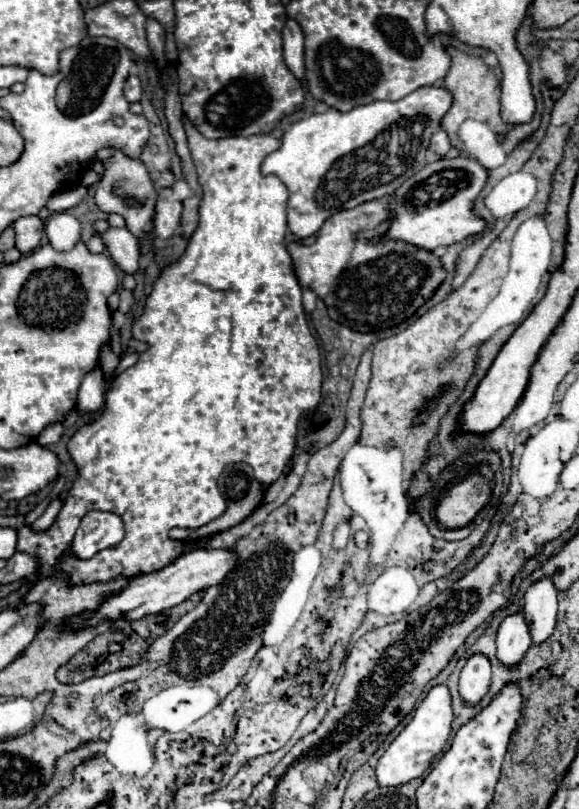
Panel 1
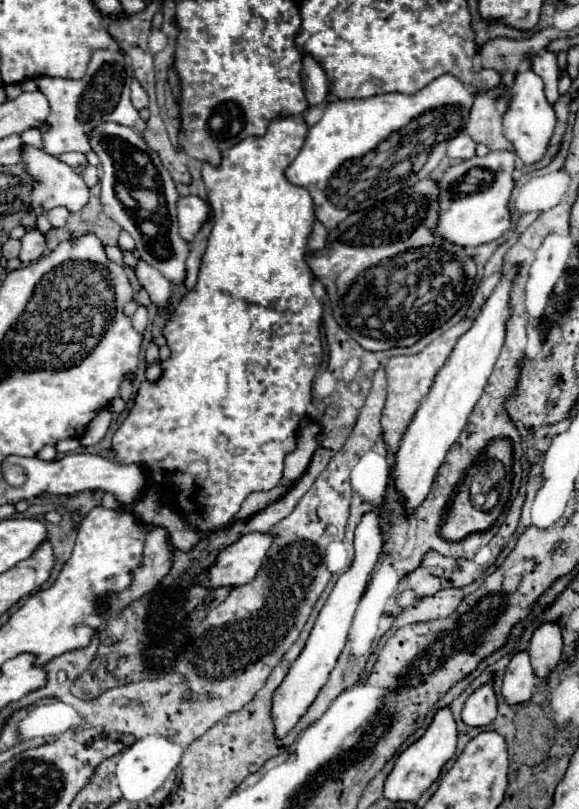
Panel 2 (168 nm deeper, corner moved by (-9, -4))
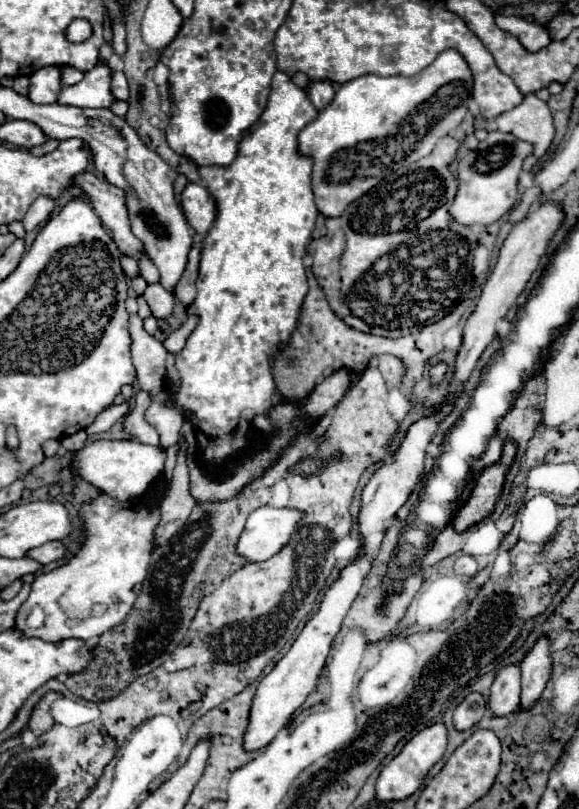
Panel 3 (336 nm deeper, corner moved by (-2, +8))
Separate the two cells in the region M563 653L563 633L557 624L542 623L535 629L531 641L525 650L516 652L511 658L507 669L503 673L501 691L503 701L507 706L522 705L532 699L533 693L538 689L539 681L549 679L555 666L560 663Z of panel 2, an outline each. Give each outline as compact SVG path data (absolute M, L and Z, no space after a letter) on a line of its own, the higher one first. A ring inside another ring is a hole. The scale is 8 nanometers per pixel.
M542 623L535 629L525 650L529 654L534 675L539 681L549 679L563 653L563 633L557 624Z
M526 650L516 652L503 673L501 681L503 701L507 706L529 702L538 685L539 679L534 675L528 652Z

